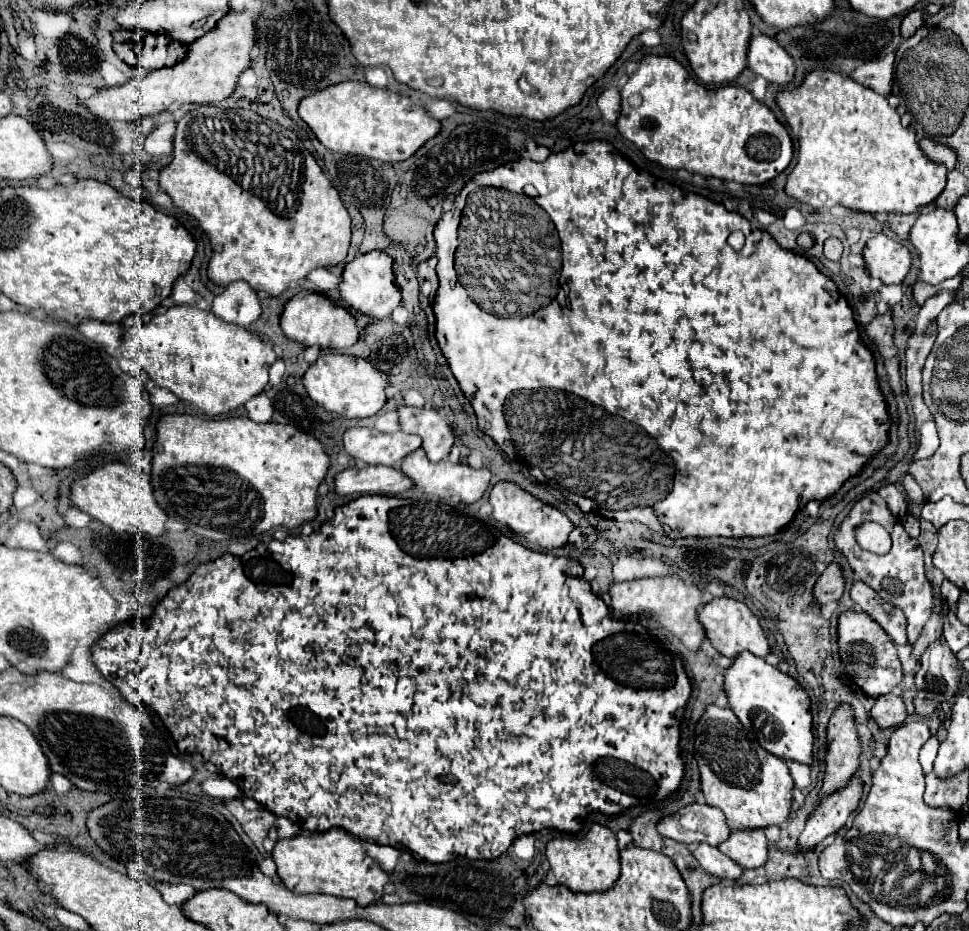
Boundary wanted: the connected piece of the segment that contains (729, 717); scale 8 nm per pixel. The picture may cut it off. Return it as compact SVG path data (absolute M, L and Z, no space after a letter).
M710 704L696 724L694 744L706 804L724 812L730 830L780 826L788 818L794 782L786 764L778 756L770 756L756 740L748 738L748 732L730 708Z

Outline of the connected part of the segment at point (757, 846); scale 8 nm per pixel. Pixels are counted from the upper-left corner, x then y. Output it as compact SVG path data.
M762 830L758 832L730 832L732 836L724 840L718 848L730 856L742 868L758 868L766 862L768 840Z

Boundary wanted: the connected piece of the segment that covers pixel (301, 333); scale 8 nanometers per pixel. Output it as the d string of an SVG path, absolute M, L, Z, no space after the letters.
M300 290L286 302L280 318L280 328L290 340L296 340L304 346L320 346L332 350L346 350L354 346L360 338L360 330L356 328L356 318L344 306L332 304L322 294L310 290Z

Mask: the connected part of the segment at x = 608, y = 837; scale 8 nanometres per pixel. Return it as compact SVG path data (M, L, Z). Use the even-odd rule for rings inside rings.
M590 824L586 834L558 836L548 842L546 856L554 870L556 882L570 888L572 892L604 892L614 886L620 876L620 854L614 832L604 824Z

